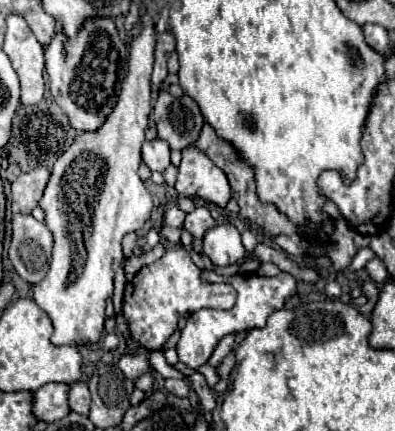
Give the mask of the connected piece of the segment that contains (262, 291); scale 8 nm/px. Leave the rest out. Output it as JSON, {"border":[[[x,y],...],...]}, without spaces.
{"border":[[[204,269],[202,271],[202,279],[204,281],[210,281],[210,283],[230,283],[234,285],[236,293],[238,293],[238,301],[232,309],[228,311],[218,311],[218,309],[200,309],[196,313],[192,313],[186,321],[186,327],[182,329],[182,335],[180,335],[180,341],[178,341],[178,357],[182,363],[186,363],[188,367],[196,369],[200,365],[204,365],[212,351],[216,349],[218,341],[228,335],[228,333],[242,333],[242,331],[250,331],[250,329],[258,329],[262,325],[266,325],[266,319],[270,313],[278,311],[284,307],[284,303],[296,295],[296,289],[298,289],[298,281],[288,275],[288,273],[278,273],[276,277],[260,277],[256,273],[250,273],[248,277],[246,275],[232,275],[232,277],[224,277],[224,275],[218,275],[210,269]]]}

